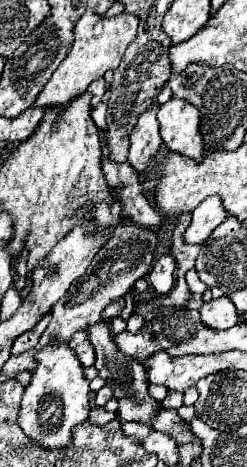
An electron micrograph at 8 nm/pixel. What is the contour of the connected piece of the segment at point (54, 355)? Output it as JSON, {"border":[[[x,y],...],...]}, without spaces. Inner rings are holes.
{"border":[[[67,343],[45,347],[37,353],[37,361],[39,367],[33,369],[33,379],[23,393],[17,423],[39,447],[69,449],[73,443],[71,429],[89,417],[89,381],[83,375],[83,365],[75,359]]]}

